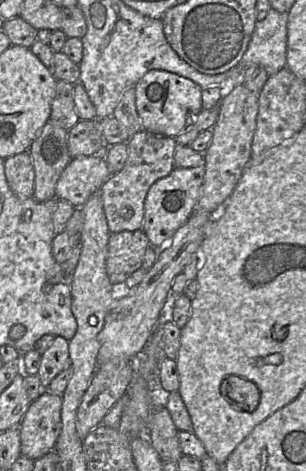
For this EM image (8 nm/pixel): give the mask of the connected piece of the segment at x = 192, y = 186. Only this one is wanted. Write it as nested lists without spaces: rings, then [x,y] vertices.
[[[204,165],[192,168],[174,168],[167,177],[156,181],[151,186],[145,199],[142,228],[151,246],[158,250],[162,249],[177,230],[187,222],[196,209],[204,176]]]

